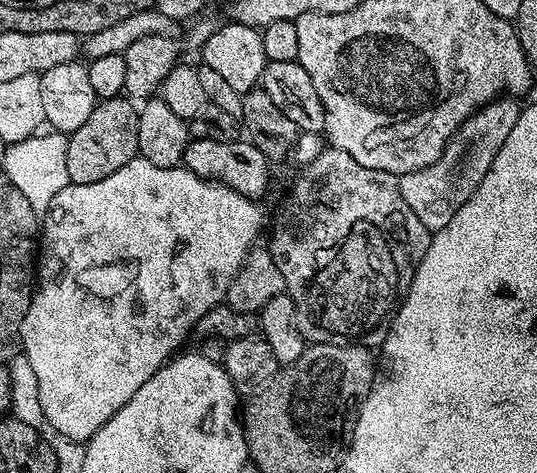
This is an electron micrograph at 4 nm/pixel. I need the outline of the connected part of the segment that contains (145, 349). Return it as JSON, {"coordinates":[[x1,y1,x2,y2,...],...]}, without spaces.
{"coordinates":[[135,158,123,169,115,169,111,177,95,181,95,185,75,185,59,189,55,201,43,212,39,223,39,262,35,267,35,290,33,300,23,317,21,326,20,350,35,371,35,381,39,387,39,402,42,405,44,422,63,437,84,444,105,424,163,364,169,362,177,347,196,328,199,317,207,309,218,306,224,300,231,281,239,273,243,261,254,246,253,238,261,227,261,211,258,204,245,195,235,193,223,183,212,179,201,179,195,173,186,171,184,166,160,167,151,161]]}

